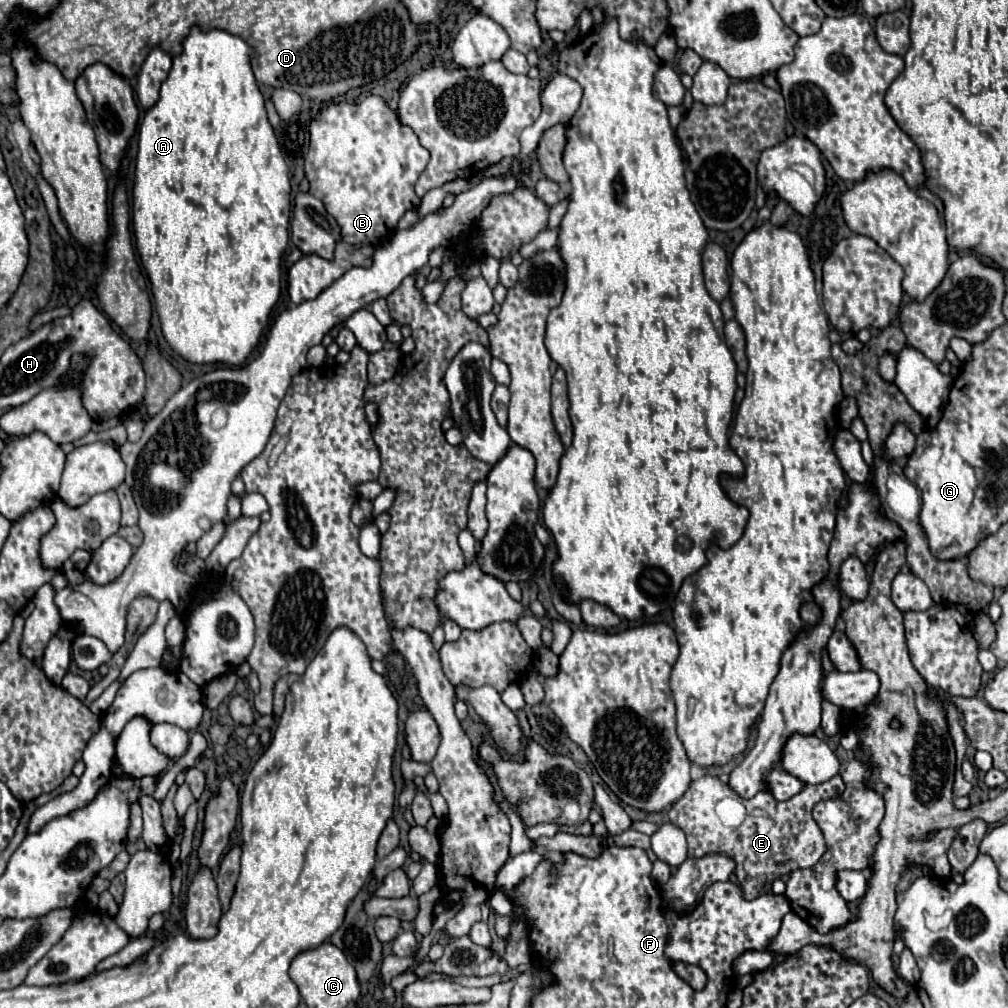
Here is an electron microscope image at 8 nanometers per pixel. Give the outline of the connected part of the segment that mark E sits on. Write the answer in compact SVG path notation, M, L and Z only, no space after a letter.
M706 774L694 780L682 798L670 806L668 820L684 830L688 840L688 858L706 856L710 852L726 852L736 862L734 874L738 876L738 882L744 886L746 882L756 880L758 888L762 888L766 882L788 876L792 870L812 868L820 860L826 852L826 844L818 824L812 818L812 808L816 802L842 793L845 787L842 778L834 776L822 784L806 784L802 792L786 802L774 800L768 792L758 792L754 798L742 800L746 806L746 820L738 828L728 828L720 822L714 806L718 800L734 796L734 790L728 784L722 784L716 776Z

